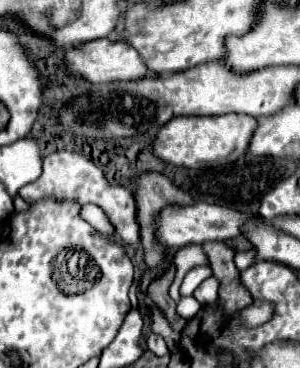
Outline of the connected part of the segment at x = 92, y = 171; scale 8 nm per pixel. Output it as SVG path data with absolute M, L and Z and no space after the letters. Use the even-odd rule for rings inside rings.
M59 151L43 158L43 174L21 188L21 198L29 204L45 200L45 196L55 196L55 200L77 200L77 204L97 204L113 224L115 232L123 238L123 244L139 242L139 226L135 222L135 200L131 188L109 184L101 168L97 168L89 158L74 151Z

